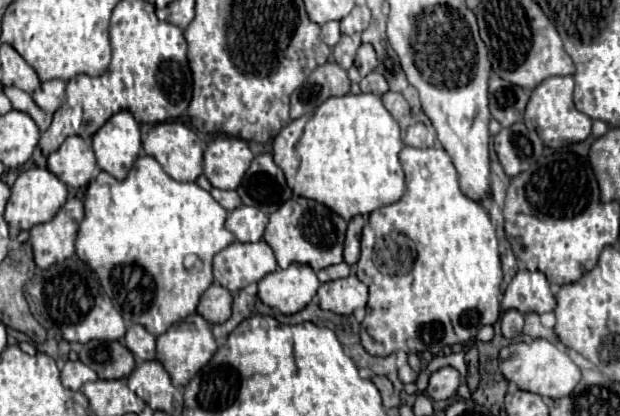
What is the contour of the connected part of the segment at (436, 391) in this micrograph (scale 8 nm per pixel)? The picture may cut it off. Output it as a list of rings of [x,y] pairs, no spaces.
[[[453,366],[439,368],[437,372],[431,374],[425,394],[431,400],[447,400],[447,398],[451,398],[457,392],[459,382],[461,382],[461,376],[459,376],[459,372]]]

